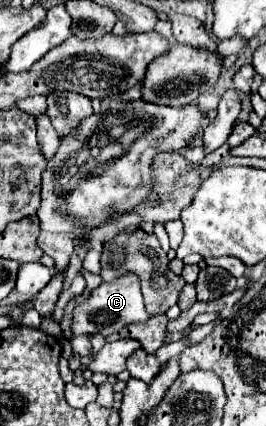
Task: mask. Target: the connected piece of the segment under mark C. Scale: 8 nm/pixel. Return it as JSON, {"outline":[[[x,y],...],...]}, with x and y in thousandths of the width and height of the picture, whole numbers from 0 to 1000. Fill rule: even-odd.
{"outline":[[[462,643],[447,657],[425,662],[380,662],[380,671],[365,671],[357,681],[342,681],[342,690],[327,700],[312,700],[282,723],[274,723],[274,756],[267,756],[267,822],[274,831],[297,836],[327,836],[327,789],[350,779],[380,779],[395,789],[447,779],[470,761],[485,756],[545,756],[560,751],[560,737],[545,732],[545,714],[538,714],[538,695],[530,695],[530,676],[523,676],[523,657],[508,657],[508,648],[492,643]]]}

